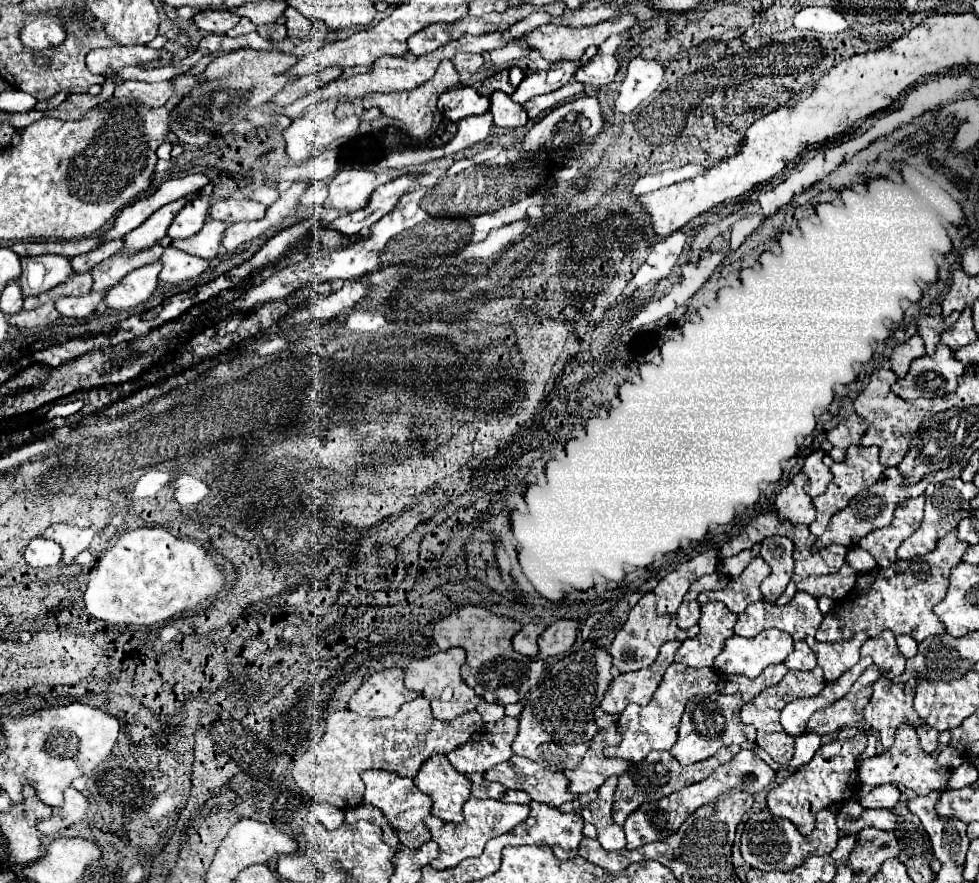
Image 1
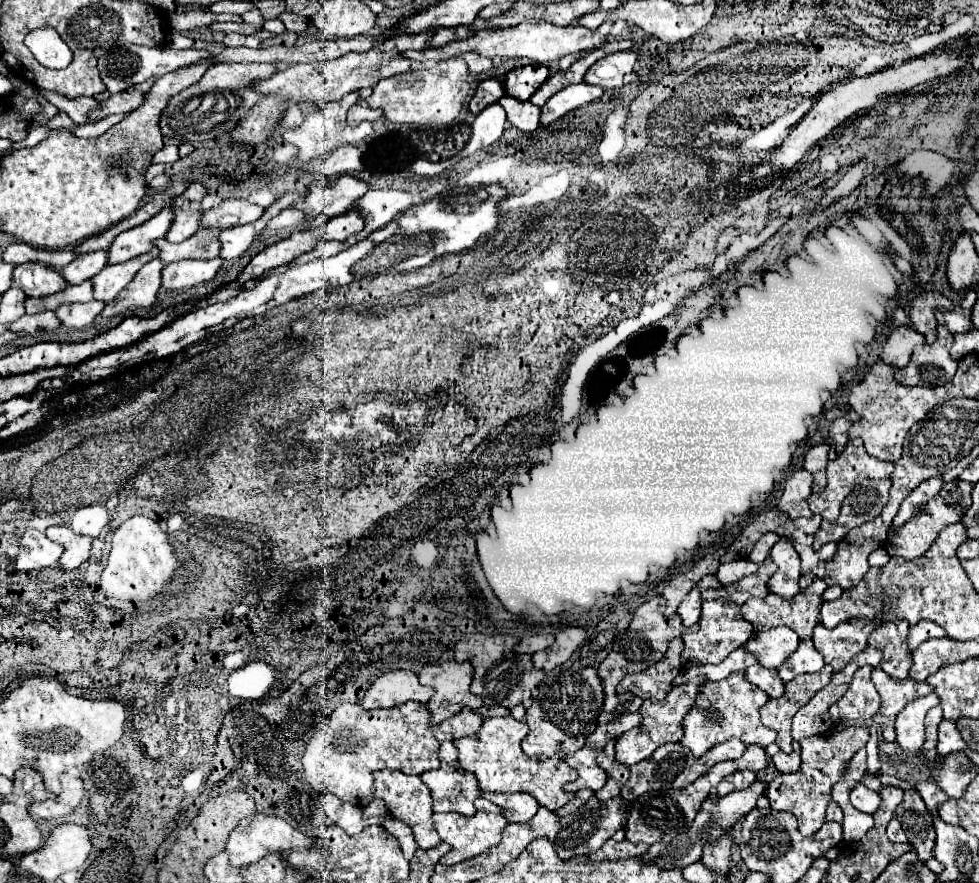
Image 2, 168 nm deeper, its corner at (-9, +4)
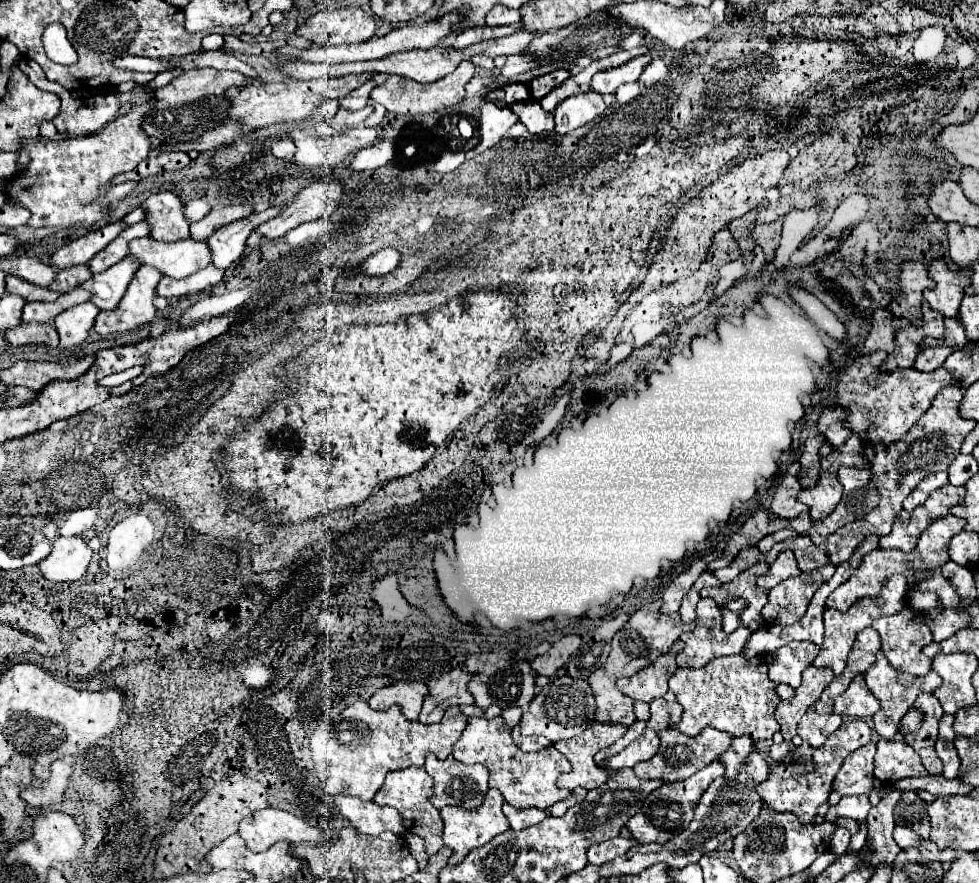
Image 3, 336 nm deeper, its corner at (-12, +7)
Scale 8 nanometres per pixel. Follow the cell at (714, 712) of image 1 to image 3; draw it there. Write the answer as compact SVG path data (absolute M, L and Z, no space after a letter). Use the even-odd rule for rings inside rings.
M724 656L710 660L700 670L676 670L668 682L676 700L682 704L682 720L676 726L686 736L698 736L706 726L724 730L732 736L748 736L754 744L772 740L780 732L774 710L780 698L774 694L776 684L768 678L764 660L740 660L740 656Z

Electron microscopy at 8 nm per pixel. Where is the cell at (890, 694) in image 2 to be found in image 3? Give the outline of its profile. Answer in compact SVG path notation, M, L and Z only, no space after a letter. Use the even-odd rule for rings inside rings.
M876 654L876 662L874 666L864 674L864 680L870 688L870 692L878 698L880 702L880 710L872 716L874 720L874 728L876 732L886 738L886 740L892 740L896 736L896 728L898 728L898 722L900 722L900 716L904 716L904 712L916 702L916 698L924 692L934 692L942 680L940 676L936 676L936 672L932 670L928 676L904 676L904 672L896 672L892 670L892 666L888 664L886 656L882 654Z

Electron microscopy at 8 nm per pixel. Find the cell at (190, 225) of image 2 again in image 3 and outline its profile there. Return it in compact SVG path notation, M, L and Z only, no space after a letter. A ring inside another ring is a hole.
M160 192L142 202L146 222L152 226L150 236L160 242L178 242L190 236L190 224L184 216L184 202L174 192Z

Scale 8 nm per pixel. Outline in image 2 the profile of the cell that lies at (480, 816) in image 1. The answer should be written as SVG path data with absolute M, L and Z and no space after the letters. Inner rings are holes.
M483 797L477 799L477 813L473 817L465 817L461 813L435 813L433 819L439 837L451 845L451 851L441 859L443 865L455 865L479 853L485 853L501 841L501 831L507 827L507 819L501 815L501 809Z

